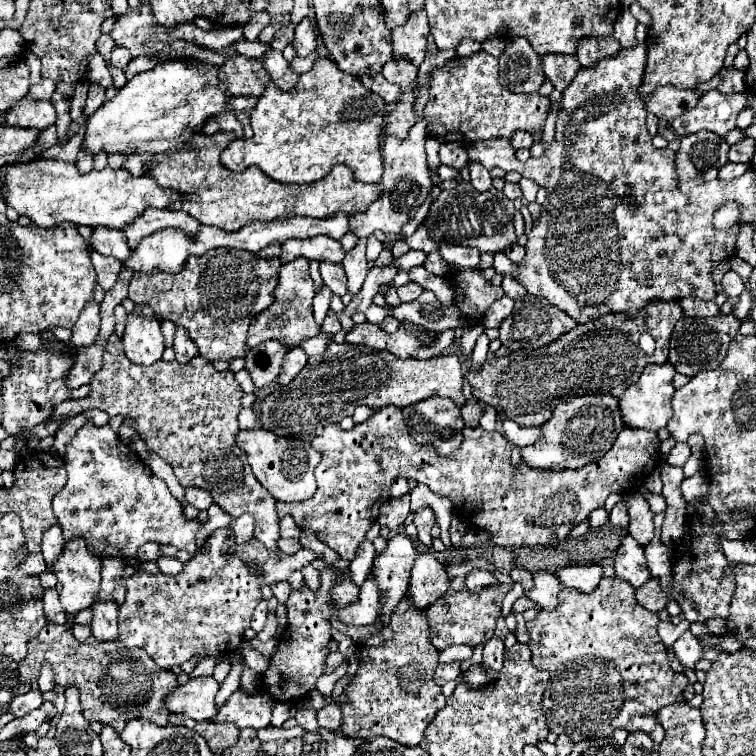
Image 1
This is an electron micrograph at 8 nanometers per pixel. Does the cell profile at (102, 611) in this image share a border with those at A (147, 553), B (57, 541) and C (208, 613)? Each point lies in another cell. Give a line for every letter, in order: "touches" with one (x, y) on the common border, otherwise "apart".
A: apart
B: apart
C: touches (117, 623)

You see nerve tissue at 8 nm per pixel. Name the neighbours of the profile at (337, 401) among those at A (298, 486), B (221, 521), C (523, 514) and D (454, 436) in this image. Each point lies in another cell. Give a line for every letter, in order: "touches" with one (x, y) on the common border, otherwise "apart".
A: touches (293, 438)
B: apart
C: touches (388, 405)
D: touches (433, 395)

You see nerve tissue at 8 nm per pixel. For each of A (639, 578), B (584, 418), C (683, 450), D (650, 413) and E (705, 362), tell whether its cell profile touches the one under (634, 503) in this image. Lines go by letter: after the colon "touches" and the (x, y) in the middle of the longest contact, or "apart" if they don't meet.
A: touches (636, 540)
B: apart
C: apart
D: apart
E: apart

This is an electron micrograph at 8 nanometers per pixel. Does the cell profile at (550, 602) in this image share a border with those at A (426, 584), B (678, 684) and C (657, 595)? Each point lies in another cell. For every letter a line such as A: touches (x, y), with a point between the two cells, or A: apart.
A: apart
B: touches (557, 604)
C: apart

